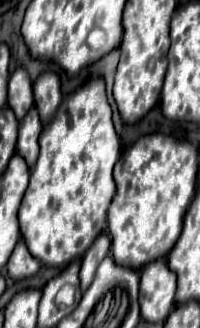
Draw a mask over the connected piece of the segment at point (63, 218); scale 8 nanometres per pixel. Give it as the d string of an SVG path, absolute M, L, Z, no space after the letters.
M91 77L85 85L61 101L53 119L43 127L39 145L41 153L31 169L29 187L19 207L19 227L31 255L35 255L47 267L65 267L71 263L71 259L81 259L95 237L103 233L107 209L115 197L115 181L111 171L121 155L121 139L113 129L111 107L107 103L105 81L101 77Z

